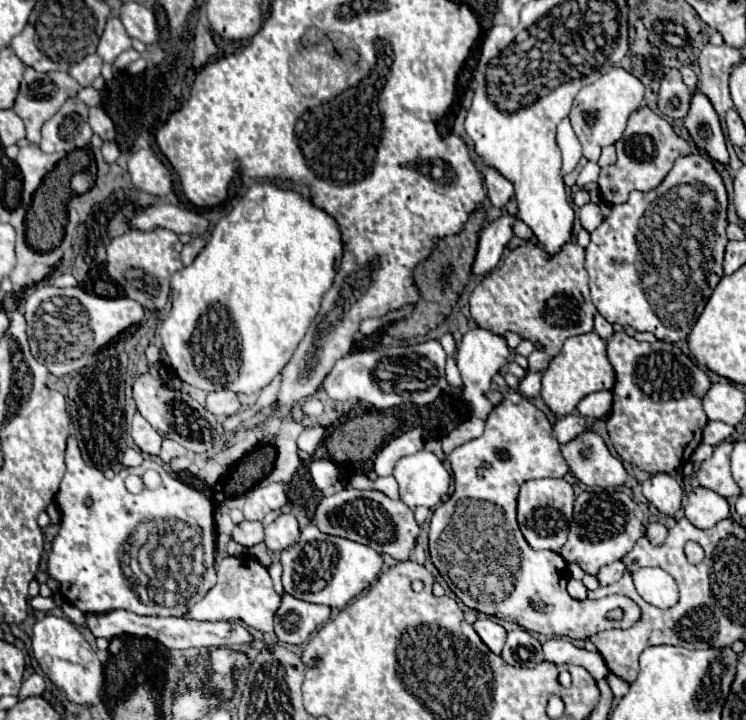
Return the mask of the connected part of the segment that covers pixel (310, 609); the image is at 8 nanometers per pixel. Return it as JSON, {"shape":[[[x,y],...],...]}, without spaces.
{"shape":[[[283,594],[281,606],[275,614],[275,634],[285,644],[305,644],[313,630],[317,630],[329,618],[329,608],[319,604],[309,604]]]}

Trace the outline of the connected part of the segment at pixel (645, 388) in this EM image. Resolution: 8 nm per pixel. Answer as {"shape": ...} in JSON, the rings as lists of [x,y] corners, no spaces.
{"shape":[[[615,332],[607,340],[607,358],[615,370],[613,386],[613,410],[607,418],[609,438],[621,456],[621,460],[639,466],[641,470],[655,474],[677,474],[685,462],[689,462],[695,448],[701,444],[701,432],[707,426],[707,414],[703,412],[703,396],[711,388],[709,376],[687,356],[679,346],[667,342],[639,342],[625,332]]]}

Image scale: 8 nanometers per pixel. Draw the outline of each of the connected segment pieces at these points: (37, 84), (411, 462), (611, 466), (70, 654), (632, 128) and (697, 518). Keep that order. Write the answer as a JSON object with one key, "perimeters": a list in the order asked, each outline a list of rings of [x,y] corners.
{"perimeters":[[[[33,68],[25,70],[19,94],[17,94],[15,104],[13,104],[13,112],[25,122],[27,140],[31,144],[39,144],[41,142],[41,126],[63,106],[63,102],[69,96],[75,96],[79,90],[81,90],[81,86],[67,72],[45,72],[43,74],[43,72],[35,72]]],[[[419,450],[413,456],[403,456],[395,464],[393,476],[399,484],[401,500],[411,510],[417,506],[433,510],[443,502],[451,482],[451,476],[443,468],[441,460],[429,450]]],[[[585,430],[571,442],[561,446],[563,458],[567,460],[571,472],[585,486],[623,486],[627,480],[627,470],[621,460],[611,456],[603,438],[595,430]]],[[[47,614],[39,618],[33,626],[33,656],[39,662],[39,666],[45,670],[45,674],[51,678],[51,682],[61,688],[61,692],[77,704],[95,704],[99,700],[99,688],[103,684],[103,666],[95,654],[95,650],[89,646],[89,642],[81,636],[81,632],[73,626],[69,618]]],[[[643,108],[643,110],[637,110],[635,114],[631,114],[629,124],[623,132],[623,138],[619,142],[615,142],[615,148],[617,148],[617,162],[613,166],[603,168],[601,176],[599,176],[601,198],[607,204],[625,202],[633,190],[649,192],[649,190],[657,188],[665,180],[669,170],[673,168],[675,160],[679,156],[689,154],[689,144],[683,138],[679,138],[673,132],[673,128],[663,118],[653,114],[649,108]]],[[[699,486],[687,496],[685,518],[695,528],[707,530],[707,528],[713,528],[717,522],[729,518],[729,504],[723,496],[715,494],[713,490]]]]}

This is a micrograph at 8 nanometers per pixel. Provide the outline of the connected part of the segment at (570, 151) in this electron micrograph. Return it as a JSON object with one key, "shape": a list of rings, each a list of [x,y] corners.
{"shape":[[[565,118],[559,126],[557,126],[557,144],[561,148],[561,156],[563,156],[563,174],[569,174],[575,170],[577,162],[581,160],[581,144],[571,128],[569,118]]]}

